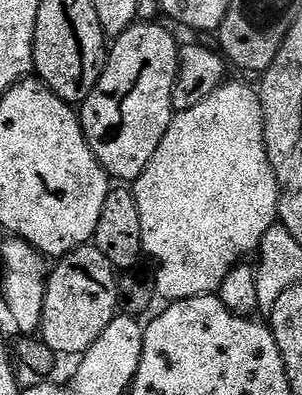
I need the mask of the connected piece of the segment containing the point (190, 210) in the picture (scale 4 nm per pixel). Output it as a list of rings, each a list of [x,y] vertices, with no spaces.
[[[224,81],[216,91],[209,93],[209,97],[205,97],[205,101],[193,105],[193,109],[172,114],[169,129],[165,129],[165,137],[161,137],[161,145],[157,145],[157,153],[153,153],[153,161],[145,165],[145,173],[141,173],[141,177],[135,180],[133,190],[137,201],[137,213],[141,213],[143,253],[148,260],[151,258],[155,262],[153,282],[156,296],[163,301],[174,301],[216,294],[221,281],[229,277],[231,270],[239,266],[244,257],[254,256],[258,252],[265,233],[269,233],[269,229],[276,226],[279,217],[279,182],[273,173],[273,165],[269,165],[269,153],[265,149],[263,110],[258,90],[252,84],[250,87],[247,83]]]

